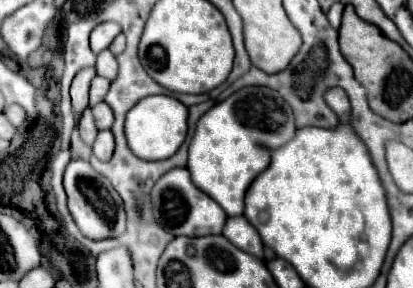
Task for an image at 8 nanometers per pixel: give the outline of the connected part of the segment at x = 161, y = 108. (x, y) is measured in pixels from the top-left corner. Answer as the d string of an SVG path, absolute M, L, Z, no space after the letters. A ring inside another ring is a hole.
M147 96L127 112L125 138L131 152L143 160L165 160L173 156L187 136L187 108L171 96Z

